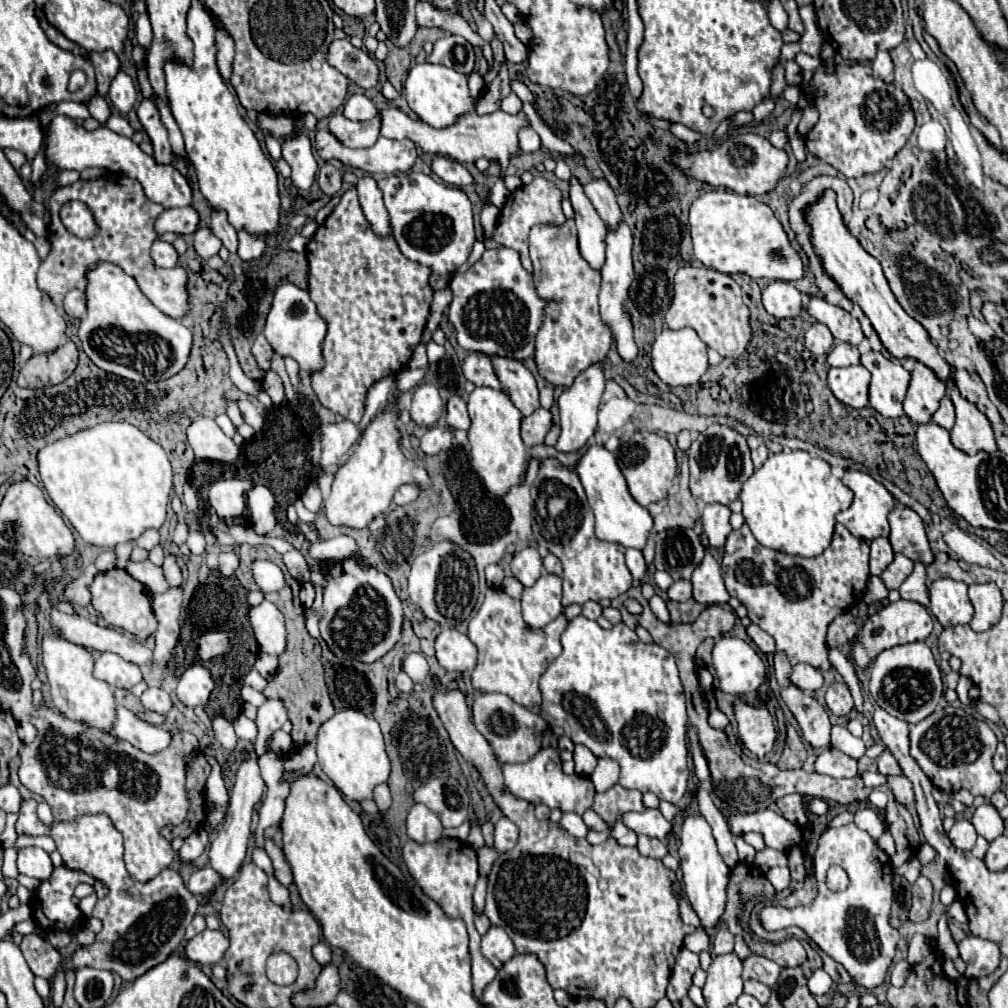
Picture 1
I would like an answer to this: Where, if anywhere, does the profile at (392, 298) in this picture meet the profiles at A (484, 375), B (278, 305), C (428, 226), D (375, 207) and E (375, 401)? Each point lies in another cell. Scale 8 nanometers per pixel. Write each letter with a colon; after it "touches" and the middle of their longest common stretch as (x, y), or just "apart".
A: apart
B: touches (326, 332)
C: touches (415, 261)
D: touches (366, 218)
E: touches (368, 391)

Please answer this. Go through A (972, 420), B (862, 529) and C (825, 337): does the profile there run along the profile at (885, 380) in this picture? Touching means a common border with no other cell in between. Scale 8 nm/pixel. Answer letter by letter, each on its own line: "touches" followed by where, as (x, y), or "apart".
A: apart
B: apart
C: apart

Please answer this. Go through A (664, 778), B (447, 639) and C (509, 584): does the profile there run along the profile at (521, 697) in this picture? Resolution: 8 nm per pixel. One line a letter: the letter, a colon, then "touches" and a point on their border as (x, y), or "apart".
A: touches (546, 667)
B: touches (477, 652)
C: touches (508, 594)

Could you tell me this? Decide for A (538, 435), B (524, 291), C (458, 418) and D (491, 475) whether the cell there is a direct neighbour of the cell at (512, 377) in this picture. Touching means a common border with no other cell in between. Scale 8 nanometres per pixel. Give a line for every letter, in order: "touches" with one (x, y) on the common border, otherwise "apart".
A: touches (532, 413)
B: touches (508, 357)
C: apart
D: touches (512, 401)

